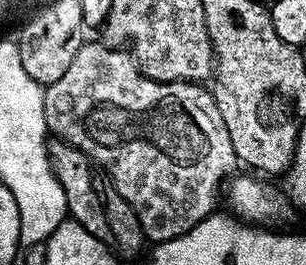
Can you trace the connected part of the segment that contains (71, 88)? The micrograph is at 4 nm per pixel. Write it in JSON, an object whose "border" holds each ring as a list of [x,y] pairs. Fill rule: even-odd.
{"border":[[[102,42],[97,43],[83,43],[82,49],[76,54],[76,58],[72,58],[72,66],[68,66],[68,70],[64,70],[63,76],[56,78],[56,82],[45,85],[44,114],[46,115],[47,129],[57,139],[65,140],[67,144],[79,148],[84,154],[88,154],[91,160],[109,176],[111,182],[114,183],[114,188],[120,194],[120,198],[124,198],[124,202],[128,202],[128,206],[132,206],[132,210],[138,215],[138,221],[144,230],[147,241],[171,240],[188,230],[192,230],[192,226],[204,222],[204,218],[215,215],[217,208],[214,207],[217,206],[218,200],[220,204],[220,193],[223,191],[228,178],[235,175],[236,169],[234,167],[239,167],[240,164],[236,150],[232,150],[232,138],[228,138],[228,126],[224,126],[224,118],[220,118],[220,110],[216,110],[214,94],[209,87],[188,80],[177,80],[176,82],[150,80],[138,68],[138,63],[134,61],[134,57],[130,55],[129,51],[111,48]],[[124,72],[134,72],[134,80],[132,82],[122,80],[120,76],[126,76]]]}

